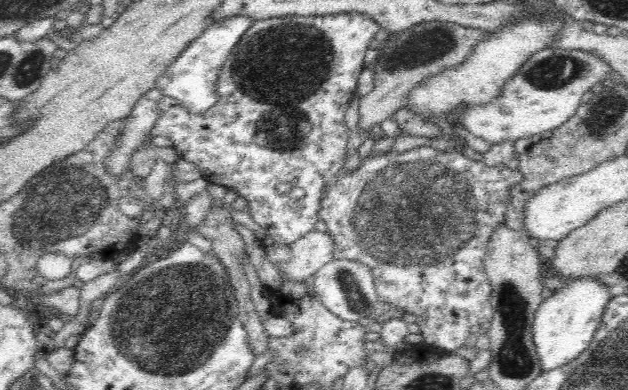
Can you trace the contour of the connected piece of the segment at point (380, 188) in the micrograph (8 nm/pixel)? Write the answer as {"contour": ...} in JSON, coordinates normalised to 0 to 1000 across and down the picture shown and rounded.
{"contour":[[[661,377],[661,382],[651,382],[651,387],[645,387],[645,392],[610,392],[610,397],[588,397],[586,403],[581,403],[576,408],[576,415],[573,423],[559,438],[553,436],[541,436],[533,454],[527,459],[521,459],[521,469],[516,474],[513,503],[510,510],[511,536],[506,541],[506,556],[511,562],[511,567],[516,567],[521,574],[521,587],[524,600],[530,605],[530,621],[533,621],[533,644],[530,644],[530,659],[532,664],[556,664],[568,672],[575,672],[588,687],[591,687],[591,700],[596,710],[599,749],[602,751],[604,769],[619,777],[626,787],[627,800],[643,803],[656,803],[659,808],[672,808],[675,810],[675,821],[667,828],[670,854],[675,864],[675,874],[680,877],[683,887],[688,892],[696,895],[697,900],[704,905],[725,900],[728,895],[736,895],[740,890],[744,864],[747,864],[747,844],[753,838],[753,833],[780,826],[785,813],[787,792],[780,774],[780,762],[783,754],[783,736],[780,728],[780,721],[777,718],[777,710],[774,708],[772,692],[771,692],[771,664],[772,664],[772,641],[777,626],[777,618],[780,615],[782,603],[785,603],[785,595],[790,592],[790,587],[798,577],[806,572],[806,528],[807,528],[807,510],[812,505],[812,485],[823,472],[830,469],[833,446],[822,433],[812,433],[804,426],[804,421],[795,421],[788,426],[779,426],[772,423],[772,415],[768,410],[752,410],[748,405],[740,403],[737,392],[732,387],[728,390],[718,390],[718,387],[701,387],[696,382],[689,382],[689,377]]]}

